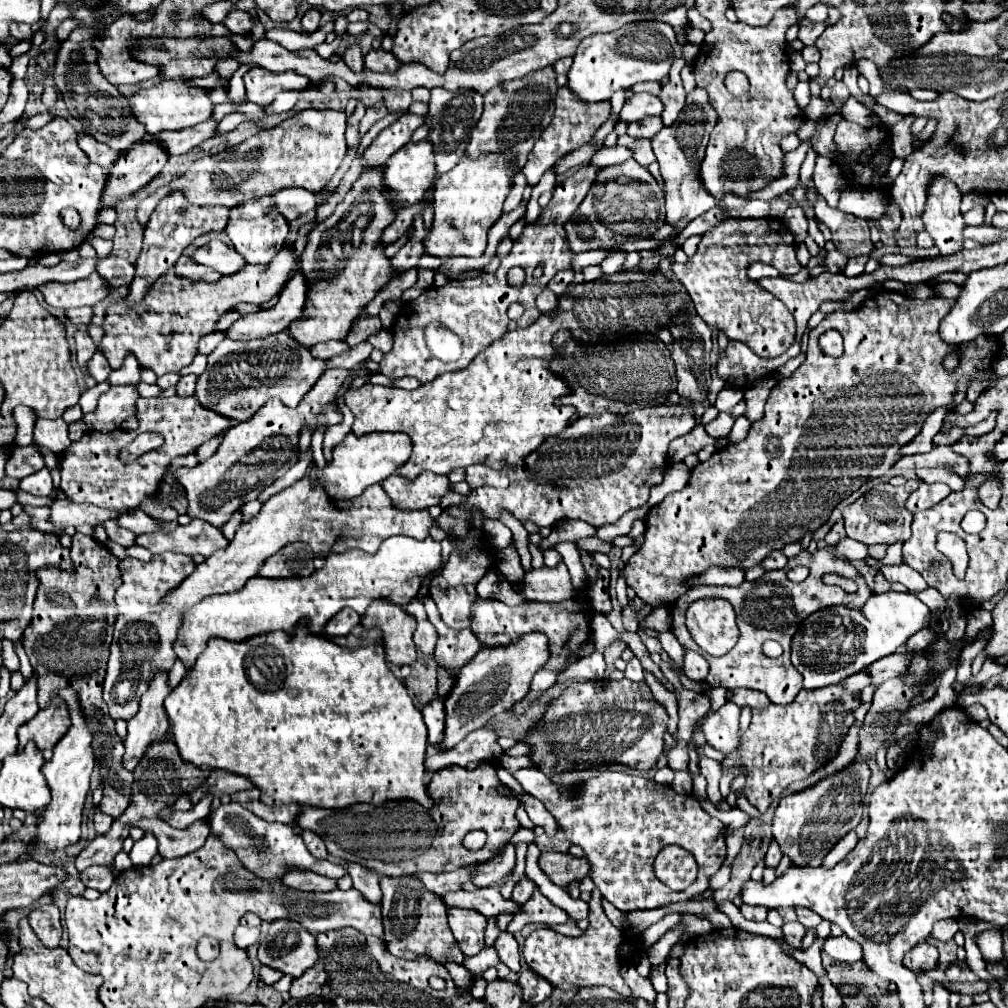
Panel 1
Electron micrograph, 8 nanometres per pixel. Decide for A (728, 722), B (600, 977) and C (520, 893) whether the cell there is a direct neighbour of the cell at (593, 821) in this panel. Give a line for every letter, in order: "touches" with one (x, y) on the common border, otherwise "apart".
A: apart
B: touches (600, 891)
C: apart

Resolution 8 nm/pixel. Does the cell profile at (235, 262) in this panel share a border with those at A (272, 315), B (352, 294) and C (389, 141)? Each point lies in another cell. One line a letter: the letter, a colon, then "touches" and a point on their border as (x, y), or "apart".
A: apart
B: apart
C: apart

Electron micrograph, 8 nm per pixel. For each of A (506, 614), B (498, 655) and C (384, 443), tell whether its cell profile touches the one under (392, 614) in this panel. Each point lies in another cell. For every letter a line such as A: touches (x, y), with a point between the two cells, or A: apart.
A: apart
B: apart
C: apart

